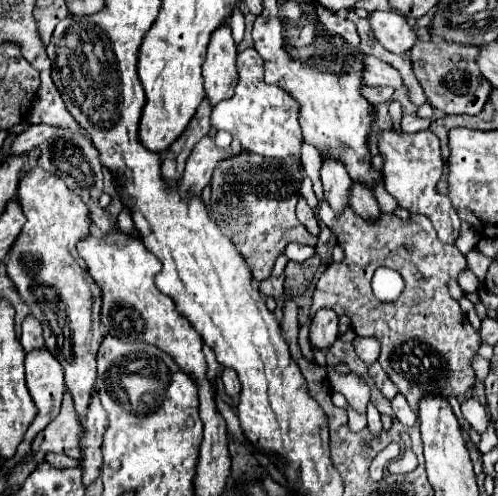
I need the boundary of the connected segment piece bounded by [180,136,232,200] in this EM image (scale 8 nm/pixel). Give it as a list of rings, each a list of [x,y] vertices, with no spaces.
[[[210,136],[202,138],[198,142],[198,146],[194,146],[188,162],[186,162],[186,172],[180,180],[180,196],[188,200],[188,196],[198,196],[202,194],[202,188],[210,184],[210,176],[214,166],[232,156],[232,152],[222,152],[220,148],[216,148],[214,140]]]

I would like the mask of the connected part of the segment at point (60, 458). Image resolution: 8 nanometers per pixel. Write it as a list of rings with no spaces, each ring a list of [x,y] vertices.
[[[54,452],[46,454],[46,462],[56,466],[56,468],[74,468],[74,466],[78,466],[78,460],[70,458],[70,456],[64,456],[64,454],[54,454]]]

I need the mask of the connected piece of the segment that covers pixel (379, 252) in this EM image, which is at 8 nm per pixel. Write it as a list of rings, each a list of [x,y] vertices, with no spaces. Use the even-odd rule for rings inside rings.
[[[322,202],[320,220],[328,224],[328,228],[334,232],[338,246],[344,250],[346,258],[340,264],[330,264],[320,276],[314,290],[310,316],[314,316],[316,310],[320,308],[332,308],[340,316],[348,316],[352,320],[352,328],[358,336],[378,338],[382,344],[378,362],[388,374],[388,378],[396,384],[398,392],[406,396],[414,414],[418,414],[418,404],[426,396],[442,396],[446,400],[450,396],[456,396],[458,400],[464,400],[468,392],[474,390],[474,384],[476,384],[472,360],[478,354],[482,340],[478,330],[474,330],[472,324],[468,322],[468,316],[462,312],[460,304],[450,296],[448,282],[460,276],[460,272],[466,268],[466,258],[458,252],[456,246],[442,244],[436,238],[436,230],[432,222],[428,222],[428,218],[424,218],[422,214],[412,214],[410,222],[402,222],[396,214],[382,214],[378,222],[370,224],[362,220],[358,214],[354,214],[350,208],[348,208],[348,214],[336,214],[328,206],[328,202]],[[380,266],[398,270],[406,282],[404,292],[394,302],[380,302],[372,294],[370,280],[376,268]]]

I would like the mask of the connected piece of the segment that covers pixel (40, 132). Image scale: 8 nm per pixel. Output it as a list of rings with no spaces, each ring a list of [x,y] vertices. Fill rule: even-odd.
[[[36,124],[36,126],[32,126],[28,132],[20,134],[20,136],[14,140],[14,144],[12,144],[12,154],[26,154],[26,152],[30,152],[32,148],[40,146],[42,142],[52,140],[56,132],[58,132],[56,126]]]

